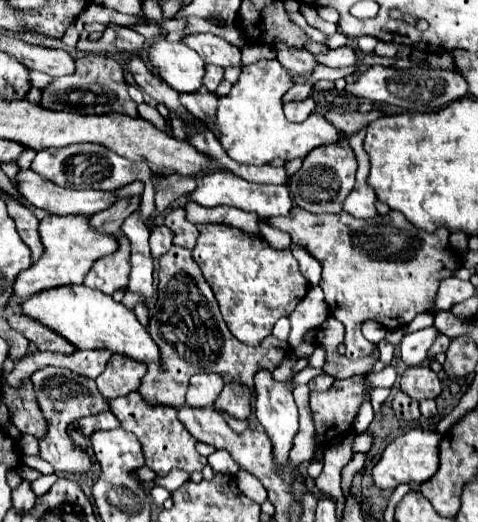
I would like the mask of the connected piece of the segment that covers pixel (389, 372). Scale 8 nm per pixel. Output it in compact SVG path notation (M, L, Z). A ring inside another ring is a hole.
M389 365L389 367L385 367L379 373L369 373L367 375L367 385L369 385L369 389L375 389L375 387L391 387L395 383L395 377L397 377L397 373Z

